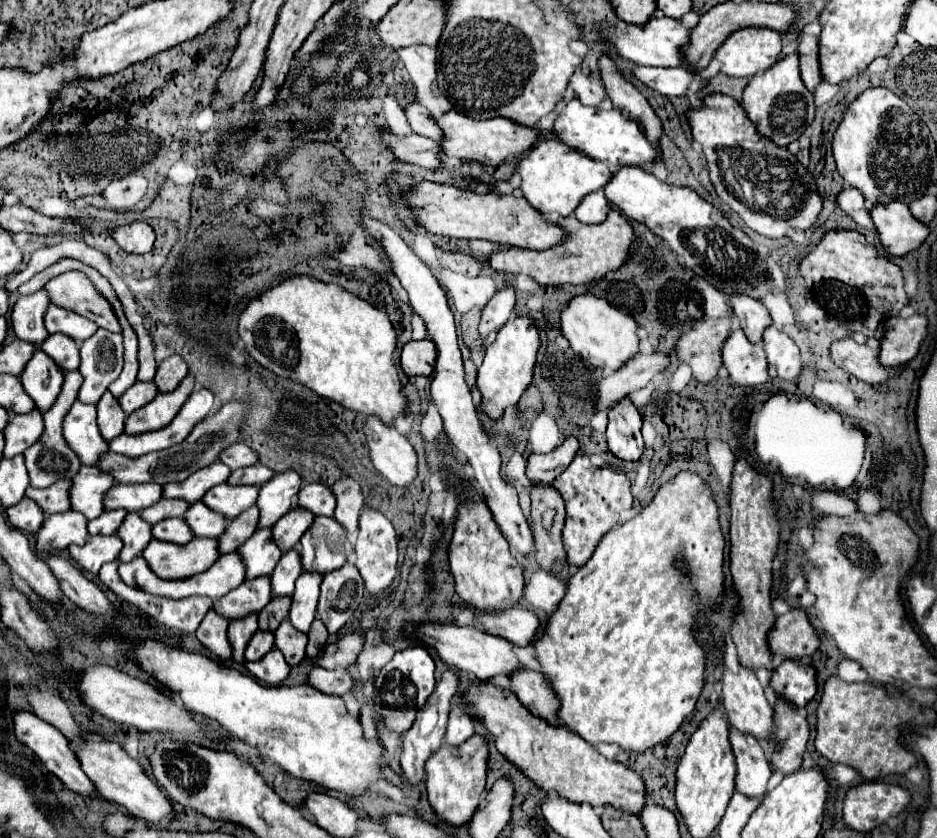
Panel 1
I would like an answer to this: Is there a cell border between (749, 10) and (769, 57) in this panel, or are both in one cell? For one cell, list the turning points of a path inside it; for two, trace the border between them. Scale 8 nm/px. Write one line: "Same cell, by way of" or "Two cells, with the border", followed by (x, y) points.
Two cells, with the border (713, 59), (714, 53), (720, 48), (720, 45), (725, 43), (725, 40), (738, 29), (743, 29), (744, 27), (769, 27), (780, 32)

